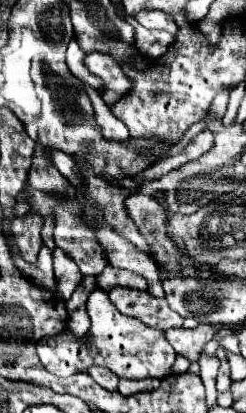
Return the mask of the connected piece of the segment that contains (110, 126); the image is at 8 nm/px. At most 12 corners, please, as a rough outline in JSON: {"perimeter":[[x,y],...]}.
{"perimeter":[[86,87],[96,109],[102,135],[114,141],[126,141],[126,125],[110,113],[110,107],[98,93]]}

